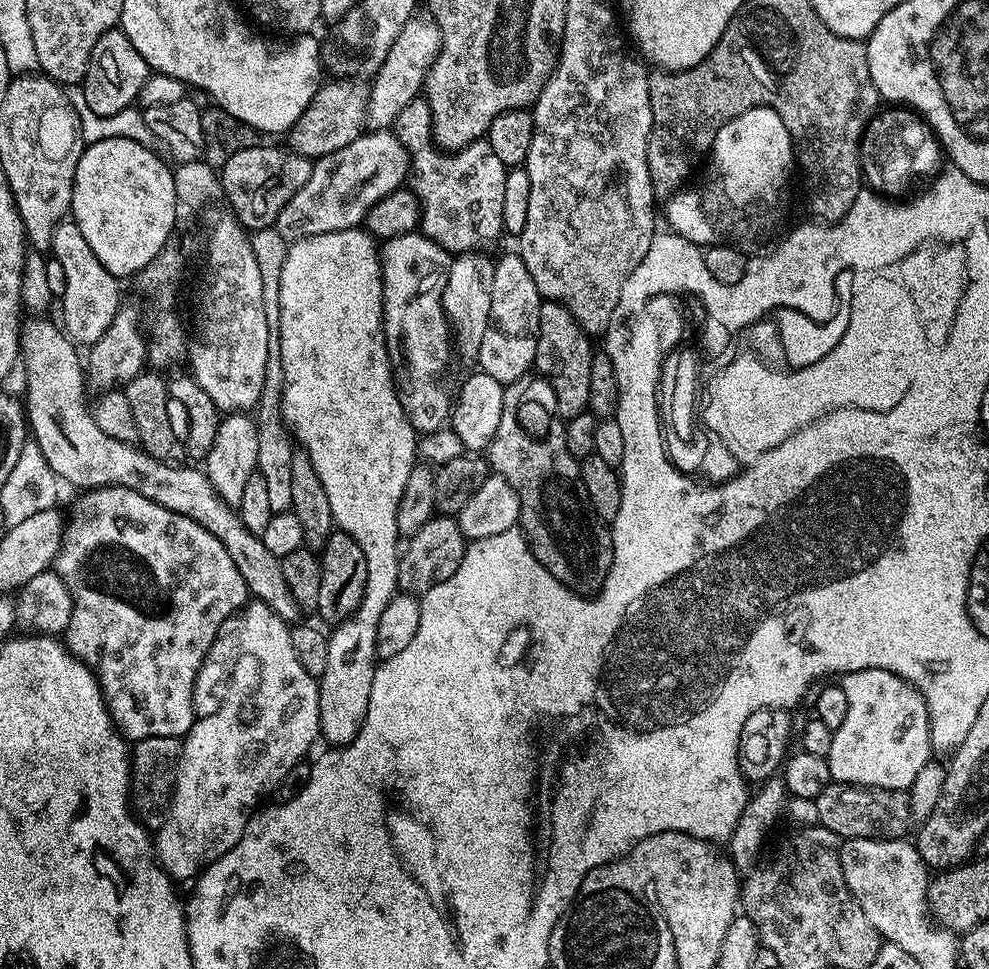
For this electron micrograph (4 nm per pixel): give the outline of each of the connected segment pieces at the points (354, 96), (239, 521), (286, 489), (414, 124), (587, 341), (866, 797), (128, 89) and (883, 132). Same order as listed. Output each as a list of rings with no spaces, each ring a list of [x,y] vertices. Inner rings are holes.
[[[336,78],[321,83],[302,118],[298,118],[295,126],[288,129],[287,147],[315,162],[326,154],[334,154],[334,150],[342,150],[342,146],[350,146],[350,142],[363,136],[366,131],[368,91],[369,85],[360,78]]]
[[[28,318],[23,321],[20,330],[20,358],[22,361],[22,372],[24,368],[24,380],[28,383],[28,404],[26,400],[26,419],[30,429],[31,439],[36,441],[36,444],[42,450],[42,454],[46,458],[46,462],[50,466],[50,470],[59,478],[65,485],[73,484],[74,487],[80,488],[79,490],[91,490],[94,488],[109,488],[110,486],[122,486],[134,490],[138,494],[142,494],[142,498],[150,498],[150,502],[158,502],[158,506],[166,506],[166,510],[174,510],[178,514],[182,514],[186,518],[190,518],[194,522],[198,522],[198,526],[202,526],[206,530],[210,530],[210,534],[214,534],[214,538],[218,538],[218,542],[222,542],[222,546],[226,546],[226,554],[230,554],[230,559],[234,561],[234,566],[238,566],[238,574],[242,574],[242,582],[246,582],[249,593],[255,599],[263,602],[266,606],[270,606],[270,610],[274,610],[278,614],[278,618],[289,622],[296,622],[301,619],[302,610],[298,606],[298,602],[294,602],[294,596],[290,594],[290,586],[286,586],[286,578],[282,574],[282,566],[280,565],[280,557],[270,554],[270,550],[266,550],[266,546],[262,543],[259,535],[255,531],[251,532],[250,529],[244,525],[244,520],[239,516],[237,509],[225,503],[208,481],[208,475],[204,473],[199,467],[196,468],[183,468],[183,463],[177,462],[174,464],[167,464],[158,458],[154,458],[149,452],[145,452],[143,448],[137,446],[132,442],[125,442],[118,438],[110,438],[110,434],[102,434],[102,430],[98,430],[98,426],[94,422],[89,405],[84,405],[84,392],[86,393],[86,372],[82,367],[82,356],[78,351],[77,345],[69,340],[67,335],[59,327],[56,328],[50,321],[44,320],[48,318]]]
[[[275,227],[257,228],[251,233],[250,239],[254,250],[254,259],[258,262],[258,274],[262,274],[262,306],[266,306],[266,354],[268,355],[266,358],[266,378],[262,382],[262,394],[254,409],[254,419],[258,430],[258,462],[256,467],[259,479],[264,479],[264,496],[268,499],[267,511],[269,513],[287,512],[292,506],[290,502],[290,458],[294,451],[294,440],[284,422],[284,416],[280,413],[282,406],[280,391],[284,389],[282,358],[280,357],[280,275],[282,274],[282,266],[286,262],[286,254],[290,244],[289,241],[283,240],[276,233]]]
[[[418,98],[409,102],[402,114],[398,114],[394,125],[394,131],[398,142],[406,146],[410,167],[408,169],[407,187],[412,189],[413,194],[420,203],[420,226],[426,238],[438,242],[449,254],[461,252],[474,252],[488,250],[499,236],[505,235],[504,223],[502,222],[502,193],[506,190],[506,174],[502,161],[494,154],[494,149],[489,146],[487,139],[475,140],[473,144],[460,148],[457,152],[442,150],[432,138],[432,115],[427,100]]]
[[[544,302],[540,305],[540,333],[536,347],[535,367],[539,375],[550,382],[556,403],[554,411],[565,421],[589,411],[590,402],[590,362],[594,351],[593,341],[583,332],[579,322],[570,314],[565,304]]]
[[[831,783],[818,794],[816,799],[818,806],[819,827],[830,830],[841,841],[846,840],[899,840],[907,837],[908,827],[914,824],[912,819],[912,807],[908,792],[903,788],[871,788],[865,784],[838,784]]]
[[[119,27],[110,29],[98,42],[94,42],[94,50],[90,50],[90,62],[84,71],[82,89],[86,103],[95,114],[110,116],[120,110],[133,107],[140,99],[140,92],[148,81],[150,69],[146,58],[134,50],[134,42],[126,38]]]
[[[907,106],[885,108],[888,109],[873,115],[864,130],[860,144],[861,173],[869,189],[888,198],[900,198],[908,194],[916,180],[931,177],[941,167],[942,149],[935,132],[919,112]]]

